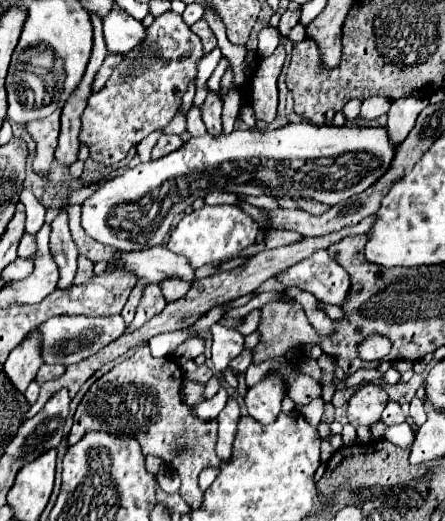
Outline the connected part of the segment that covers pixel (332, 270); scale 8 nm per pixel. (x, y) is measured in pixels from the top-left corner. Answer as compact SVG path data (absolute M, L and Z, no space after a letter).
M316 251L308 259L292 265L290 269L276 275L286 287L300 287L316 295L324 303L342 305L350 287L348 273L328 257L328 253Z

